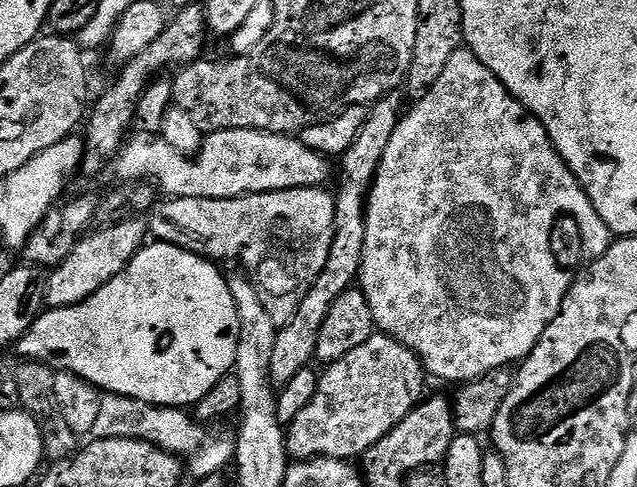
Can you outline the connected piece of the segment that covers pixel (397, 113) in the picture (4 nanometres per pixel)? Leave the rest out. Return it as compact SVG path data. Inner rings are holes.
M395 92L386 94L380 101L369 107L370 119L360 130L360 136L348 148L348 152L341 155L341 162L344 162L344 184L336 192L334 203L336 204L336 228L334 229L334 240L332 252L328 254L328 264L324 272L313 282L310 289L301 295L302 303L289 315L290 323L283 325L276 336L276 345L272 348L272 360L270 361L270 380L275 387L286 386L290 380L301 370L307 369L315 361L317 355L317 344L320 340L320 330L324 328L324 320L328 316L328 308L340 300L345 290L351 289L359 281L362 273L362 257L364 256L364 236L366 235L366 204L370 196L370 189L374 184L374 177L384 160L384 152L388 152L388 144L396 132L399 120L404 116L404 105L402 106L401 93Z

